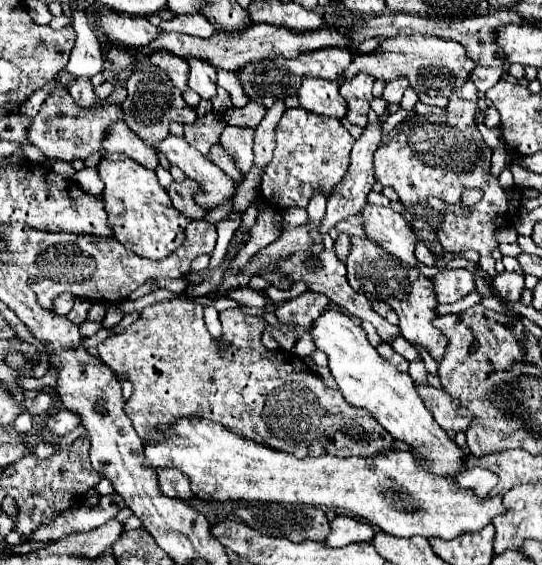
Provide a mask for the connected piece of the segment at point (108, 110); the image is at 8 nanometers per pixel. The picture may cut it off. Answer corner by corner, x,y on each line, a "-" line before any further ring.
57,84
41,104
39,114
31,120
27,128
27,136
29,136
29,142
47,156
47,162
53,162
53,160
73,162
77,158
85,160
93,152
103,150
103,140
109,132
109,126
117,120
123,120
123,106
103,104
99,108
81,108
75,104
69,90

